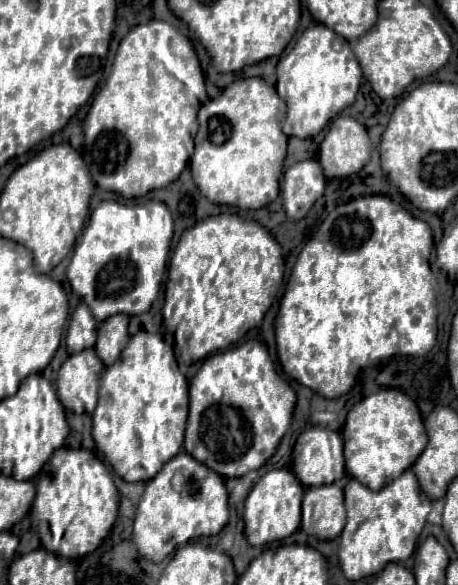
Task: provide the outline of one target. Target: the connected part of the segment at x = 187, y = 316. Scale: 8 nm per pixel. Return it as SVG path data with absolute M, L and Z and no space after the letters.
M222 213L186 229L169 261L162 309L166 329L174 330L179 366L188 366L240 341L262 321L282 279L282 247L260 223Z

